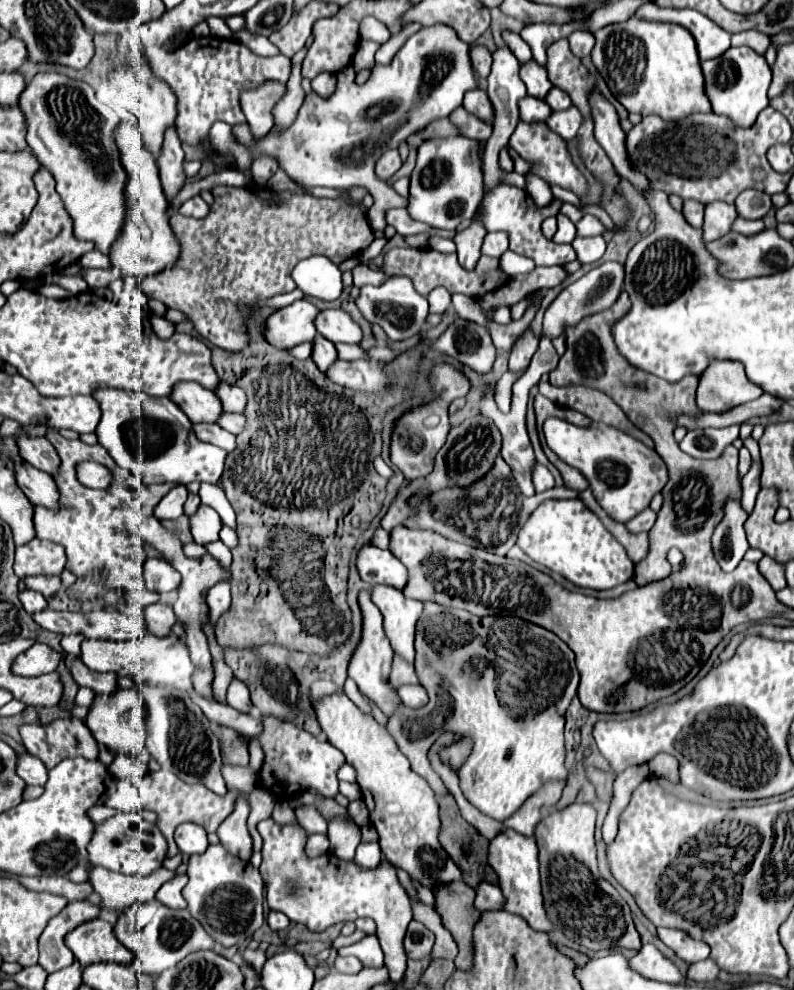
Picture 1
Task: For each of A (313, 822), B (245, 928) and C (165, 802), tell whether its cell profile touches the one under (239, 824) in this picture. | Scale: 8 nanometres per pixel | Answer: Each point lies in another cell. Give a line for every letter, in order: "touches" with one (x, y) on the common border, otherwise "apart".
A: apart
B: touches (233, 854)
C: touches (233, 808)

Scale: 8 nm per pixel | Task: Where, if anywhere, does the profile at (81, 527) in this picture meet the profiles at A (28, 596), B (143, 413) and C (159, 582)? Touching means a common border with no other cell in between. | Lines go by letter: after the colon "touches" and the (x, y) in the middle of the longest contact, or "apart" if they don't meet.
A: apart
B: touches (131, 470)
C: touches (143, 572)

